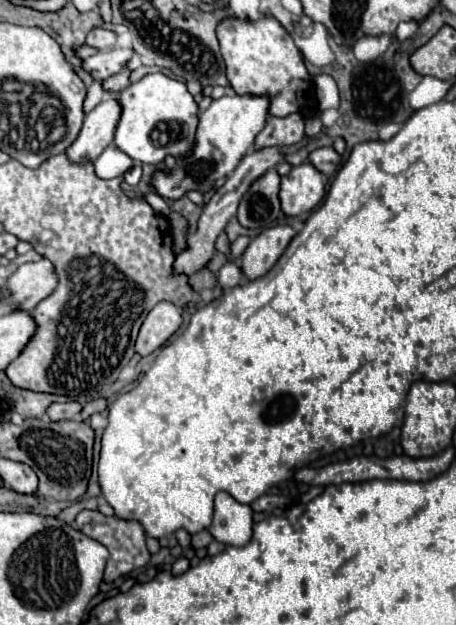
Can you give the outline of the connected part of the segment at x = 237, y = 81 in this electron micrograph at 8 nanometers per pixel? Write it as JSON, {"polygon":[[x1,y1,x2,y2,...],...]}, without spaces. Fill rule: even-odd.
{"polygon":[[271,16,257,22,241,22,237,18,223,20,217,26,217,38,221,44,221,54,227,64,227,78,235,94,267,96,269,114,285,118,293,112,315,110,313,82,305,68,305,60,297,50,291,34]]}

